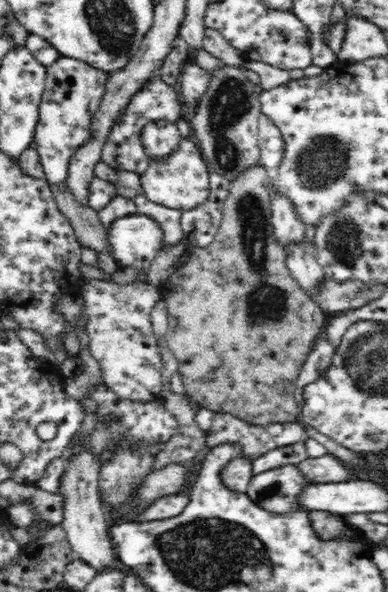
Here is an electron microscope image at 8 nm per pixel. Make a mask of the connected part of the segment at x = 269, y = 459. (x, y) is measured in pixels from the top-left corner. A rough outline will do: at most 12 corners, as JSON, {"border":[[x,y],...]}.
{"border":[[304,442],[277,446],[251,462],[252,474],[286,465],[308,457]]}

